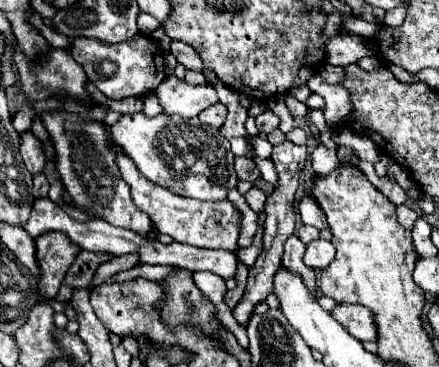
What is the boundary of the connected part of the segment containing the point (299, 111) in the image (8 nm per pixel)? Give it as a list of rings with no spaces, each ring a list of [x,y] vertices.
[[[288,95],[286,97],[286,107],[290,109],[290,113],[294,115],[294,117],[298,117],[298,119],[304,119],[306,117],[306,113],[308,113],[308,107],[304,105],[304,103],[300,103],[298,99],[294,99],[292,95]]]

